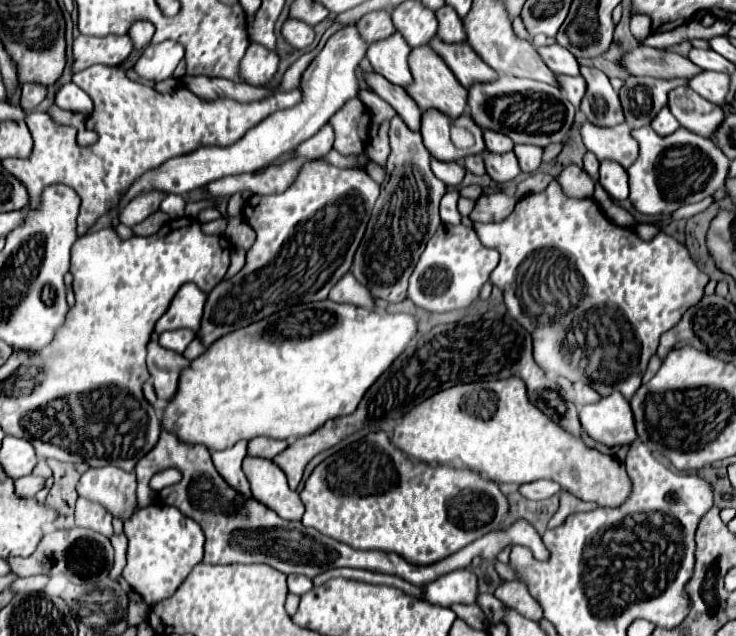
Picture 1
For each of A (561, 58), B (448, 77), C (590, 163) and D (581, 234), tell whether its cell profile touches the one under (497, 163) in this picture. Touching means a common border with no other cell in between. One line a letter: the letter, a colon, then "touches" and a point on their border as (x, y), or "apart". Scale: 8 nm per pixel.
A: apart
B: apart
C: apart
D: apart

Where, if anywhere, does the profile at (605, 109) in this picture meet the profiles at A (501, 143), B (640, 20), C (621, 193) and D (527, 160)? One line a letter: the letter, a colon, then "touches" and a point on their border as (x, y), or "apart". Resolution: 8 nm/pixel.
A: apart
B: apart
C: apart
D: apart

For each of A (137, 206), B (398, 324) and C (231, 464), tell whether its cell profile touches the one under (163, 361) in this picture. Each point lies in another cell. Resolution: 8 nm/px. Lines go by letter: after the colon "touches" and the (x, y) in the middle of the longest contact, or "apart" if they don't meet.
A: apart
B: touches (179, 381)
C: apart

